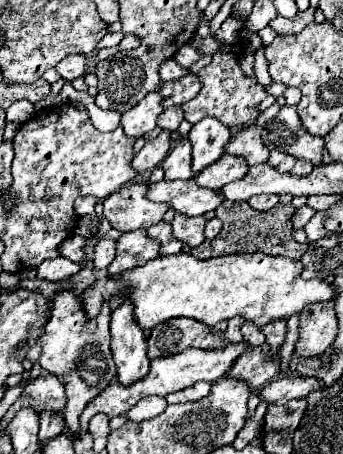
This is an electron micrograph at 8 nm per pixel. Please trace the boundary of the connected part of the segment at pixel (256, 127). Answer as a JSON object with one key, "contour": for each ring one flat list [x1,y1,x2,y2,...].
{"contour":[[274,102,268,110,264,110,264,112,258,116,256,124,248,126,248,128,240,128,238,132,234,132,232,138,230,138,230,142,228,142,226,148,224,148,226,154,244,158,248,166,256,166,256,164,268,162,270,152,268,152,268,148,264,146,260,134,262,134,262,130,264,130,264,124,266,124,272,116,276,116,278,110,280,110,280,106,278,106,278,102]]}

